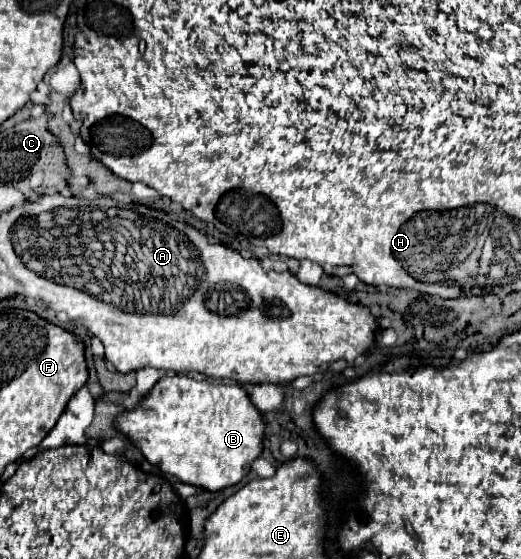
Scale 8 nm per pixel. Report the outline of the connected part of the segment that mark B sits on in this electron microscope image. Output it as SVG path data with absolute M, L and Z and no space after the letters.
M188 375L162 377L134 409L118 415L116 425L124 435L132 439L136 447L140 447L140 451L152 465L160 465L162 473L174 475L180 481L192 485L200 485L208 491L232 487L250 473L252 463L262 455L266 427L262 413L250 401L250 395L242 385L198 381Z

